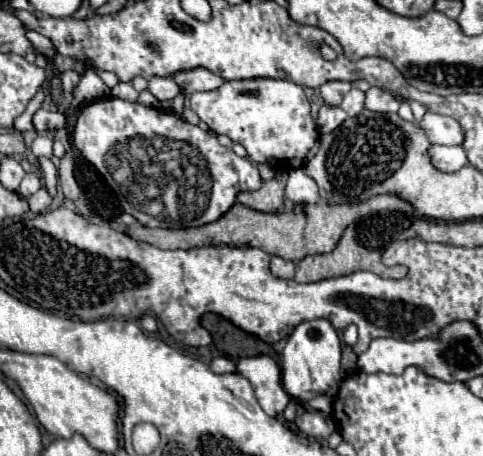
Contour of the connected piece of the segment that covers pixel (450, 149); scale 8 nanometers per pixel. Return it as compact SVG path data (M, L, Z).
M429 145L427 153L431 165L441 173L453 173L467 165L465 151L459 145Z

